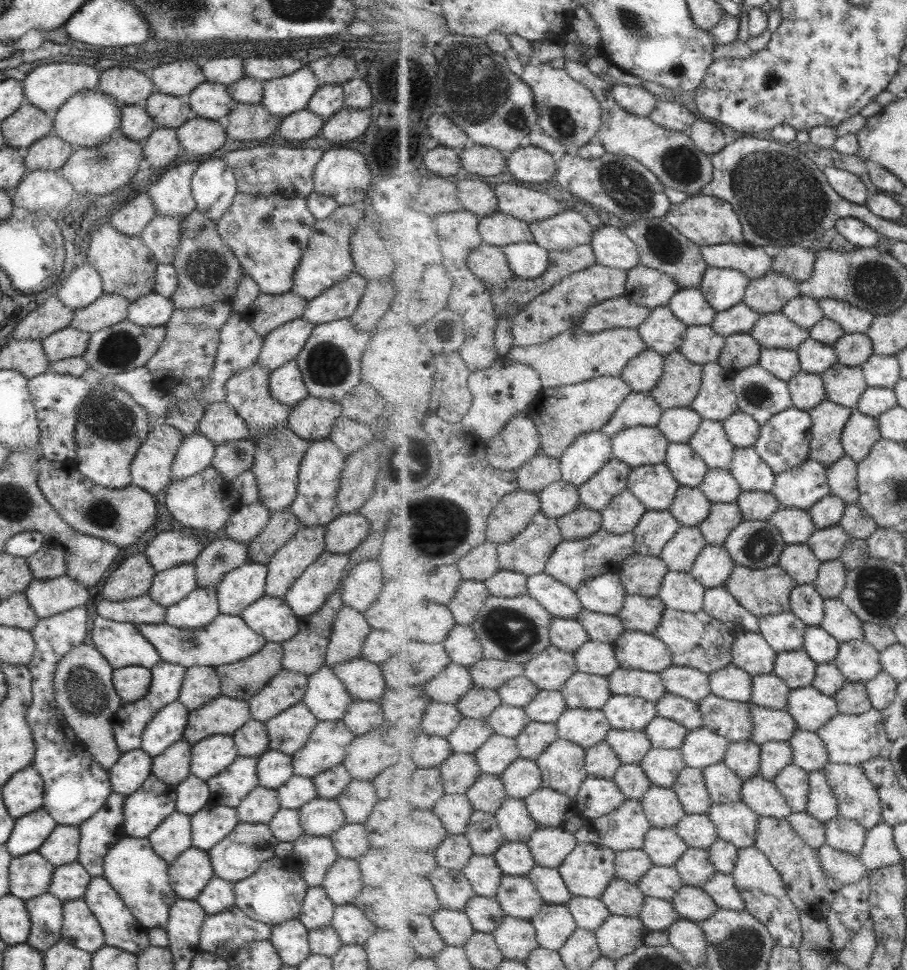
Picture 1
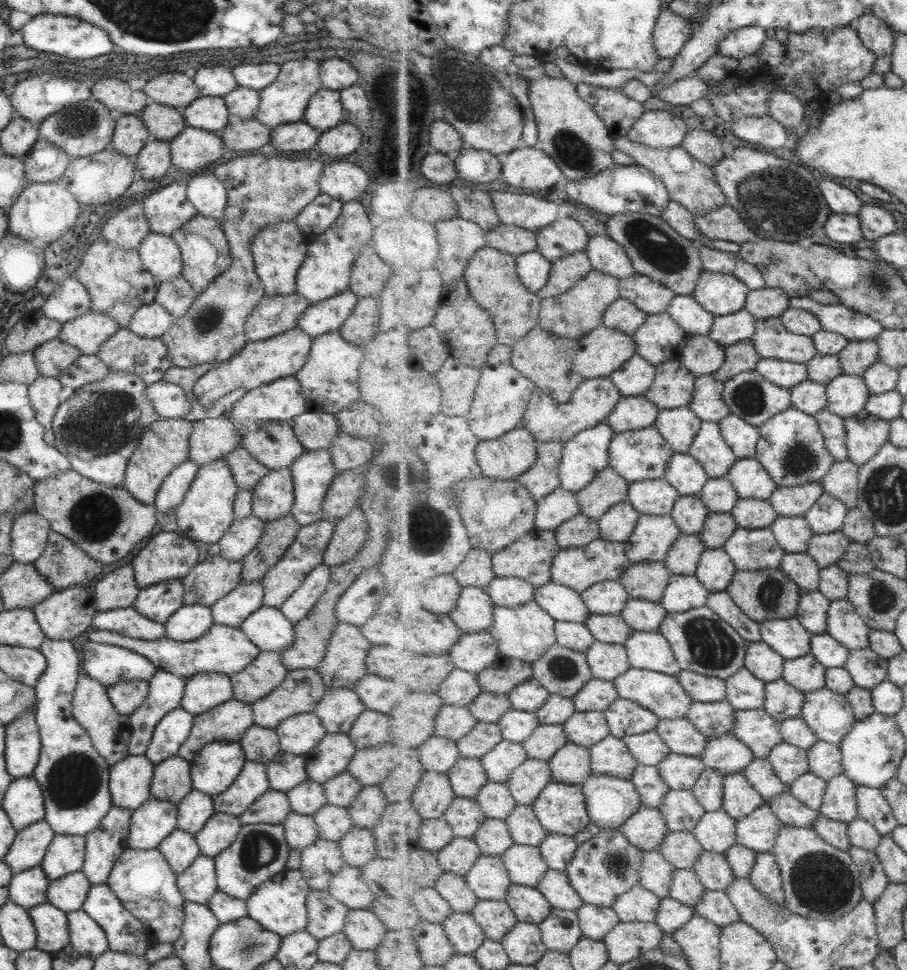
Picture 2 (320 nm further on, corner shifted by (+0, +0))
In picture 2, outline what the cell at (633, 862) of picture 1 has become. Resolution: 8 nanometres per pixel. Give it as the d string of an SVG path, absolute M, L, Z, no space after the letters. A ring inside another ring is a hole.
M644 851L640 884L661 899L669 897L675 869L661 851Z

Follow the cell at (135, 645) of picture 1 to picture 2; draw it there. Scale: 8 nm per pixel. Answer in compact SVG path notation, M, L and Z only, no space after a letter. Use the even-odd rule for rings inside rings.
M86 640L81 648L81 668L101 686L111 686L122 680L148 681L156 671L153 664L136 652Z

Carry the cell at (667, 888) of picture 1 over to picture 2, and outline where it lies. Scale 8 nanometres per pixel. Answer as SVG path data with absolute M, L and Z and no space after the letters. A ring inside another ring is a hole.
M693 869L674 870L670 897L695 907L701 902L707 889Z

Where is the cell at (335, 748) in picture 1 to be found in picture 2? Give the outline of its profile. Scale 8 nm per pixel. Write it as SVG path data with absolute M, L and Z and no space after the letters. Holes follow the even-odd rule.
M326 733L309 752L301 755L307 778L323 784L346 770L355 751L347 735Z

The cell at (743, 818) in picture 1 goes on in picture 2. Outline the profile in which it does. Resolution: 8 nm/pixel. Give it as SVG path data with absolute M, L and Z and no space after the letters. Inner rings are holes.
M764 802L756 811L736 819L736 842L752 848L756 853L771 853L784 825L770 804Z

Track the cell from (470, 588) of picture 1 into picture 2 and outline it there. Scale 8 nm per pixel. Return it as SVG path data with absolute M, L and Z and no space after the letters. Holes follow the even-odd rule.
M471 586L462 588L457 608L448 615L465 633L483 632L493 626L494 607L486 589Z

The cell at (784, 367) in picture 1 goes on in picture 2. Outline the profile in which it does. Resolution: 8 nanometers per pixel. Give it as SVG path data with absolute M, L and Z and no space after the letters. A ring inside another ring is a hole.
M762 358L756 371L773 384L791 389L808 379L808 364L799 364L789 360Z

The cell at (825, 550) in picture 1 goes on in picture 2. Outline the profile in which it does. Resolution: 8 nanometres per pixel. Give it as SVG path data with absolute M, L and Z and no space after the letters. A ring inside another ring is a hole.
M841 530L829 534L814 534L809 545L811 555L821 569L838 565L852 540Z

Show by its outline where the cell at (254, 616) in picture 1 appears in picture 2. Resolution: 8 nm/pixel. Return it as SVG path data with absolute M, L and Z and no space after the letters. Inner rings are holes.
M259 607L238 626L260 651L280 653L294 639L294 628L277 608Z

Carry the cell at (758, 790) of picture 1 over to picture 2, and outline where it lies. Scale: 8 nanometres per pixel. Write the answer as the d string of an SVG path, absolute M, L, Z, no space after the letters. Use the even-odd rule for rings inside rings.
M789 790L776 796L769 802L773 812L784 822L784 824L795 827L812 827L820 817L821 812L809 808L809 805L803 804Z

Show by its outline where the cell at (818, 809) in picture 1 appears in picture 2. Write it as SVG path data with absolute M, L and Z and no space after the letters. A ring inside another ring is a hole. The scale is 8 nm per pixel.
M845 774L835 775L833 779L828 780L824 803L819 810L821 814L842 823L857 820L860 817L857 787L858 784Z

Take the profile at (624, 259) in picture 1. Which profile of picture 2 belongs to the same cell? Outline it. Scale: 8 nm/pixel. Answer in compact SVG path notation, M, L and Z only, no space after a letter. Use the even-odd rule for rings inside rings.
M608 234L592 237L585 251L593 268L605 274L623 279L631 278L637 273L624 245L613 240Z

